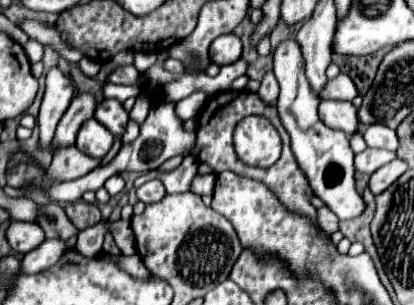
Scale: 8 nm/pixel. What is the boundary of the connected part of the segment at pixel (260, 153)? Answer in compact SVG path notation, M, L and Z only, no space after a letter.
M262 116L244 118L234 132L236 154L250 166L272 166L280 158L280 136Z

